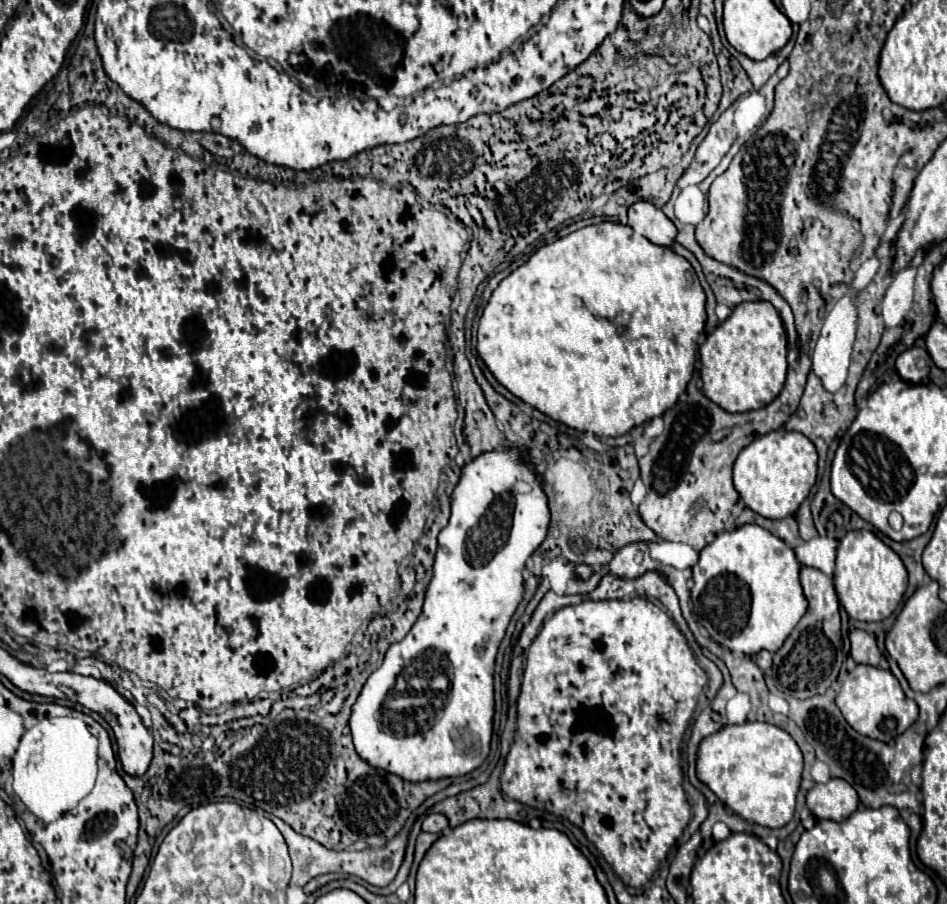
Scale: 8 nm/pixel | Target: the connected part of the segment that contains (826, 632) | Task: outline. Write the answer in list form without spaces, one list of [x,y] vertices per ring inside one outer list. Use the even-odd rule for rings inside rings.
[[[801,567],[799,573],[805,597],[809,601],[807,613],[801,617],[793,633],[787,637],[785,645],[773,655],[773,679],[779,691],[795,697],[809,699],[821,695],[837,679],[839,663],[837,649],[841,647],[841,619],[839,619],[839,599],[833,587],[833,579],[819,569]]]

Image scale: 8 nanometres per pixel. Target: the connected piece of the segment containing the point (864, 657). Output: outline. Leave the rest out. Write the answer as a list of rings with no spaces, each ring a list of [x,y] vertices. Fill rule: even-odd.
[[[853,629],[849,639],[851,639],[851,657],[855,659],[855,663],[865,663],[865,665],[873,665],[873,667],[879,665],[881,653],[877,649],[873,635],[869,635],[867,631],[861,631],[861,629]]]

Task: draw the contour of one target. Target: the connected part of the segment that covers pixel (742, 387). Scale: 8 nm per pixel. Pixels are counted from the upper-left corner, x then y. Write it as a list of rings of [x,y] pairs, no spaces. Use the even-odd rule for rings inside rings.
[[[767,301],[737,305],[731,317],[711,335],[707,335],[705,343],[699,347],[699,361],[705,397],[727,413],[745,413],[769,405],[781,393],[787,375],[787,337],[781,325],[781,317],[777,317],[777,311]]]

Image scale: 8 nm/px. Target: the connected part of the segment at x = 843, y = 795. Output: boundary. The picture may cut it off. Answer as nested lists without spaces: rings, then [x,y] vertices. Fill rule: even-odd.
[[[829,779],[807,793],[807,807],[817,819],[845,821],[859,807],[859,797],[845,779]]]

